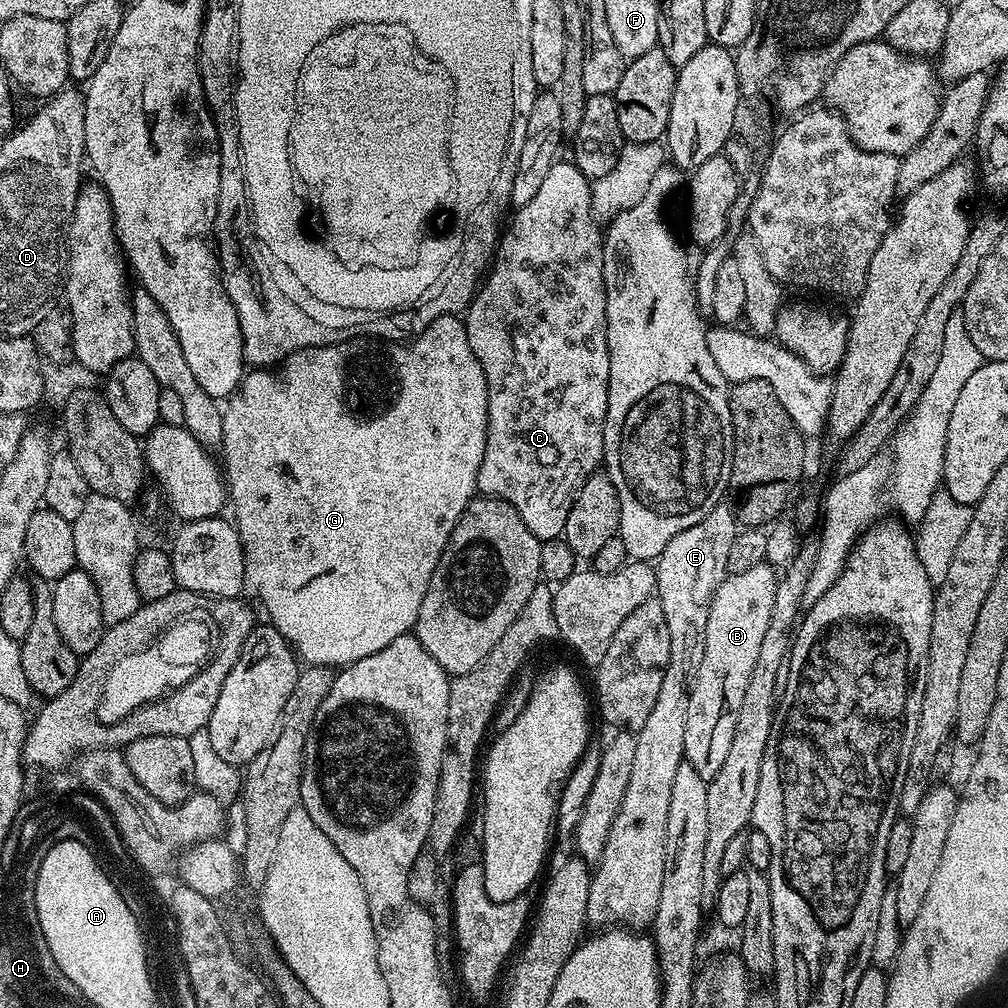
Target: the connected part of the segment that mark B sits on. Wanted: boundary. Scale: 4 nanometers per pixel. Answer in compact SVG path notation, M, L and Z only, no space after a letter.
M765 562L746 570L743 574L730 574L718 586L714 602L710 602L710 619L706 621L706 650L702 666L694 678L690 694L690 710L686 710L686 742L684 758L698 775L712 781L722 770L730 742L734 738L734 726L738 726L738 713L750 674L758 662L758 650L766 626L770 626L770 613L774 610L774 590L778 579L777 569Z

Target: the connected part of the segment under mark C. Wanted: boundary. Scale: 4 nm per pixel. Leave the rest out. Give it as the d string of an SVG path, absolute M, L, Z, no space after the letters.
M558 162L554 166L550 166L550 170L546 174L546 178L542 182L541 188L538 189L538 194L528 203L527 206L515 209L516 217L512 220L512 225L503 229L502 235L499 237L495 253L490 261L490 271L483 277L482 283L477 287L472 303L466 309L466 315L463 317L464 329L470 338L470 350L474 350L474 358L478 358L478 362L482 362L482 374L486 374L486 390L488 391L488 429L486 430L486 450L482 454L482 466L478 466L478 478L476 479L476 491L481 497L491 498L494 500L504 500L514 508L522 518L522 522L526 522L526 526L530 530L530 534L534 534L541 542L546 540L557 539L563 533L566 526L566 514L570 514L570 506L573 500L576 499L576 492L586 482L586 478L592 475L601 467L604 459L604 423L606 422L606 406L608 405L608 387L610 386L610 350L608 349L608 327L606 326L606 290L604 289L604 237L602 235L601 225L598 223L595 216L592 214L592 185L582 174L582 170L578 170L575 162Z

